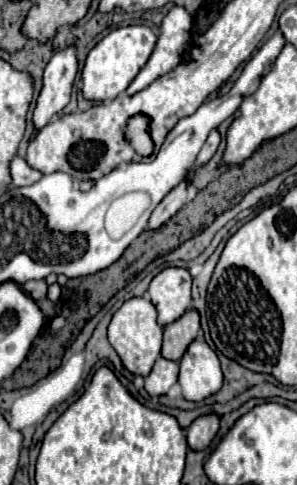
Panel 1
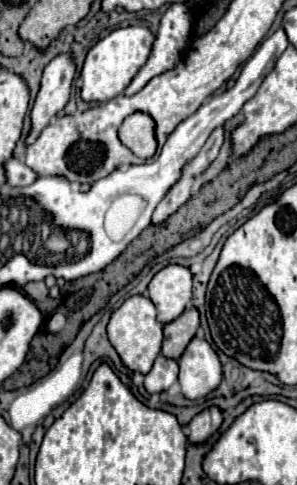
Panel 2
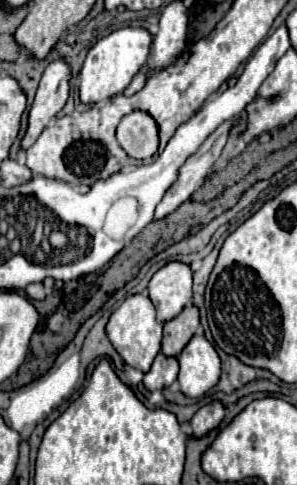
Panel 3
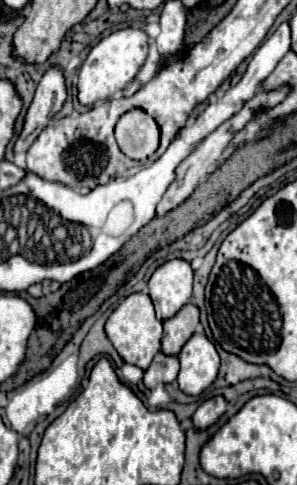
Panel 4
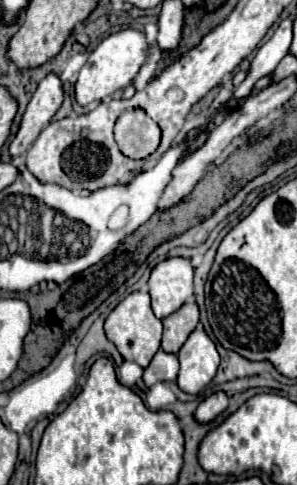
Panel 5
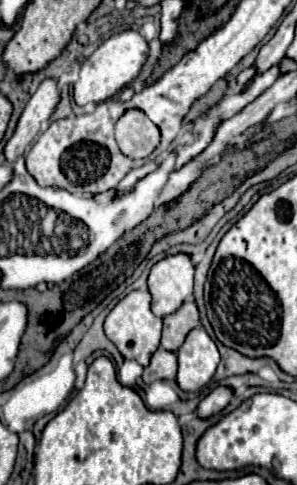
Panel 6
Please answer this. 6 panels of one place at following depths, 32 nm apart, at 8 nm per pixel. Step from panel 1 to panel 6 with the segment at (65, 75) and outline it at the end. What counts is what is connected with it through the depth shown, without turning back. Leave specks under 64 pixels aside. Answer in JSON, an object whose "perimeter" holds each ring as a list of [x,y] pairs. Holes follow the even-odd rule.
{"perimeter":[[[44,80],[36,94],[28,100],[24,112],[18,118],[16,130],[12,138],[4,144],[4,158],[6,164],[14,164],[14,160],[26,152],[26,148],[34,142],[42,120],[48,120],[58,104],[56,80]]]}

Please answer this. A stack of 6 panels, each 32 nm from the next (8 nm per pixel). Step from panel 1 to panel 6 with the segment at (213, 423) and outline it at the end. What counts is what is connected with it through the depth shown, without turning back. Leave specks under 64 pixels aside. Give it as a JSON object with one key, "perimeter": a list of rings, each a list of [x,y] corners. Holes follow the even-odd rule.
{"perimeter":[[[216,386],[206,398],[202,398],[202,402],[198,404],[198,416],[200,418],[208,418],[216,412],[220,412],[222,408],[228,406],[228,402],[232,400],[232,388],[228,386]]]}

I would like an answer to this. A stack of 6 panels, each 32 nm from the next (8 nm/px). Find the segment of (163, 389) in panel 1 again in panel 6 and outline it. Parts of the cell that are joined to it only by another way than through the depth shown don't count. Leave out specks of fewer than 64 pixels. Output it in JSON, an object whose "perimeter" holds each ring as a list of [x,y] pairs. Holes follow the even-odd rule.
{"perimeter":[[[158,348],[152,354],[150,364],[144,368],[142,380],[146,384],[150,384],[154,380],[172,380],[172,378],[176,378],[176,368],[178,368],[176,354],[174,352],[168,352],[164,348]]]}

